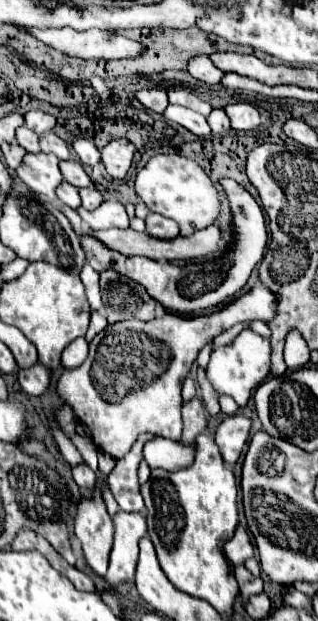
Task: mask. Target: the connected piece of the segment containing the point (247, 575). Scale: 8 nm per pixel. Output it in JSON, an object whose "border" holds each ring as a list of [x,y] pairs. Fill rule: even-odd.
{"border":[[[235,566],[235,578],[239,582],[239,592],[243,598],[243,604],[247,604],[247,598],[263,592],[263,580],[255,578],[251,572],[243,570],[245,566]]]}

